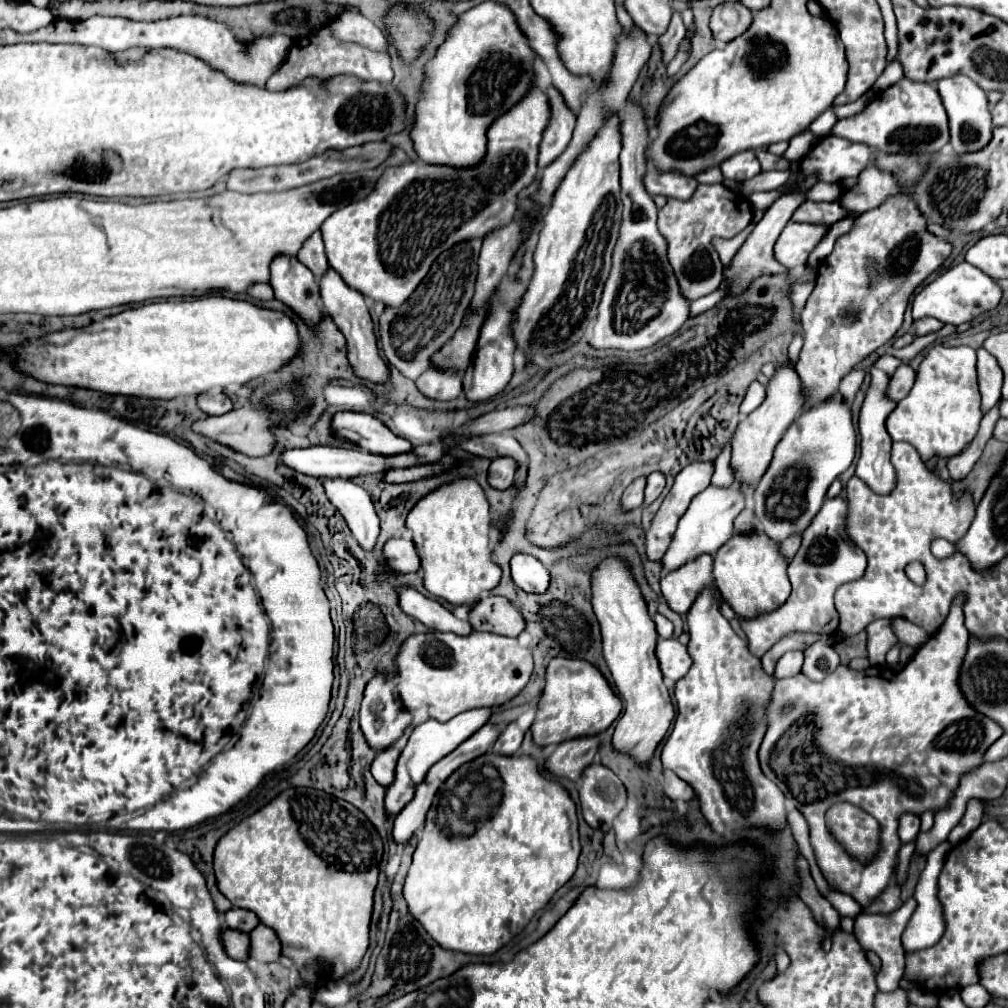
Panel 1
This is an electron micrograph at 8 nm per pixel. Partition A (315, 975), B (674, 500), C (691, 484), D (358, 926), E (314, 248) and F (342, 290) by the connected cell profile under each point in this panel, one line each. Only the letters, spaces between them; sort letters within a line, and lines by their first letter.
A D
B C
E
F

